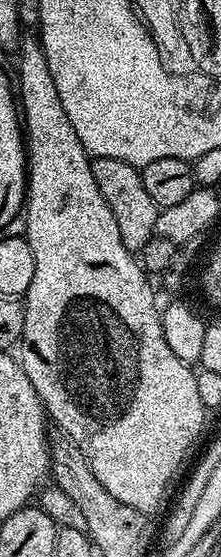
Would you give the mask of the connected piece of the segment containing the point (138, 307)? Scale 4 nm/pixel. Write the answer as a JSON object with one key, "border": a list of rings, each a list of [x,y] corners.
{"border":[[[22,34],[16,53],[17,95],[29,152],[25,238],[29,249],[33,249],[35,266],[23,303],[24,329],[17,358],[25,377],[37,389],[50,422],[54,426],[56,423],[62,434],[85,453],[93,477],[117,501],[150,513],[158,509],[187,450],[203,431],[205,408],[197,394],[196,372],[175,356],[165,342],[159,320],[161,311],[158,306],[155,308],[155,295],[147,284],[147,275],[139,268],[140,260],[121,241],[117,217],[113,217],[113,209],[109,209],[101,189],[97,189],[91,159],[65,116],[38,36]]]}

